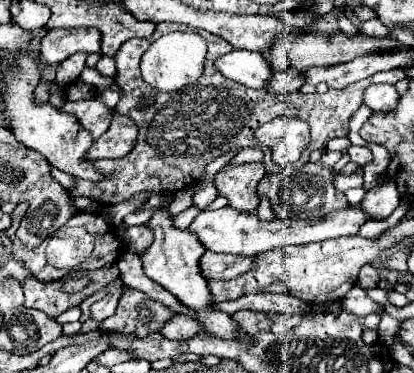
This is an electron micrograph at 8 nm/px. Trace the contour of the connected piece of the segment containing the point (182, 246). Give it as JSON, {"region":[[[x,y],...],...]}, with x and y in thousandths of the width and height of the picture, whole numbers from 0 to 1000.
{"region":[[[403,560],[379,566],[379,576],[355,603],[370,614],[374,646],[341,684],[350,737],[360,748],[370,748],[374,759],[384,759],[394,775],[413,780],[437,818],[466,828],[471,834],[466,855],[481,861],[481,871],[490,877],[486,887],[495,898],[524,903],[524,909],[582,909],[582,914],[601,914],[606,903],[592,898],[592,893],[582,893],[577,871],[558,855],[553,839],[539,839],[539,834],[529,834],[529,828],[514,823],[514,791],[510,791],[510,780],[500,769],[500,753],[486,743],[486,727],[476,721],[476,700],[486,694],[486,678],[495,678],[495,662],[476,641],[476,630],[466,619],[418,614],[418,587],[403,576]]]}

